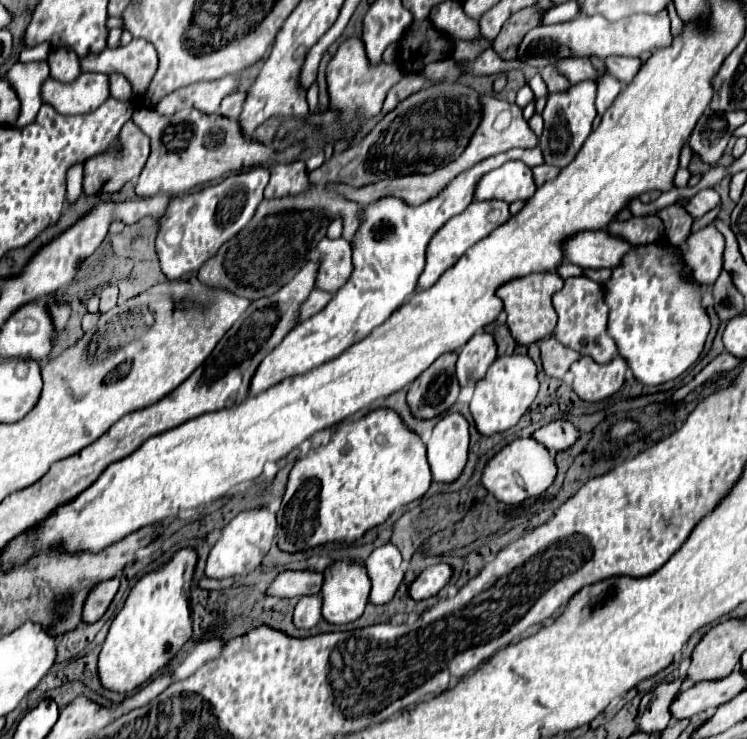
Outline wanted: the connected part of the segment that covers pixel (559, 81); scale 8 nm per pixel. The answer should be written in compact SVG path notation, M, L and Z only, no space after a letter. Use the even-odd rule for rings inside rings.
M551 65L545 67L545 69L541 71L541 75L543 75L543 79L545 79L547 87L549 87L549 93L551 93L551 91L563 91L563 87L569 87L569 81L567 81L563 75L559 75Z

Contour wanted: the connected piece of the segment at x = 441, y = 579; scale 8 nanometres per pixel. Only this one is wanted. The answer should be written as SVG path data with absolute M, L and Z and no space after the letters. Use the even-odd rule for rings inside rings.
M431 565L409 585L409 595L417 601L433 597L451 581L451 577L453 577L453 567Z

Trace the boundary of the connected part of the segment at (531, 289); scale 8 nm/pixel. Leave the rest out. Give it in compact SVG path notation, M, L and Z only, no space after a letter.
M545 271L511 279L497 289L497 297L503 301L503 309L507 311L507 325L517 343L531 345L543 339L545 335L553 335L557 315L551 303L551 295L559 291L559 287L563 287L563 279L553 271Z

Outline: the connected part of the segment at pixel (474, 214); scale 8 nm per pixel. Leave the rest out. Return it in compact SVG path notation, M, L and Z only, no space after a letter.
M491 199L491 201L473 201L461 215L455 215L453 219L449 219L429 241L427 245L427 265L425 265L425 271L421 273L419 277L419 283L417 283L417 289L429 289L449 267L455 265L455 261L469 249L473 247L479 239L487 237L491 231L495 231L499 225L507 223L511 219L511 213L509 213L509 205L505 201L497 201L497 199Z

